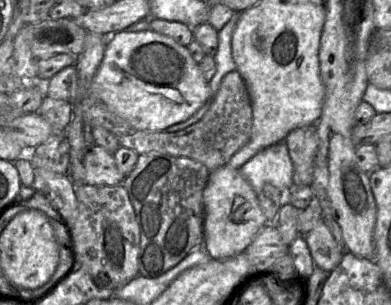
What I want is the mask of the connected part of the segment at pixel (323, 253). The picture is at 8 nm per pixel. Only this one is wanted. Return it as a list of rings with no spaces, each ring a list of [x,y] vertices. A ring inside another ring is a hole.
[[[323,219],[303,236],[316,267],[331,272],[340,264],[346,250],[337,243]]]

